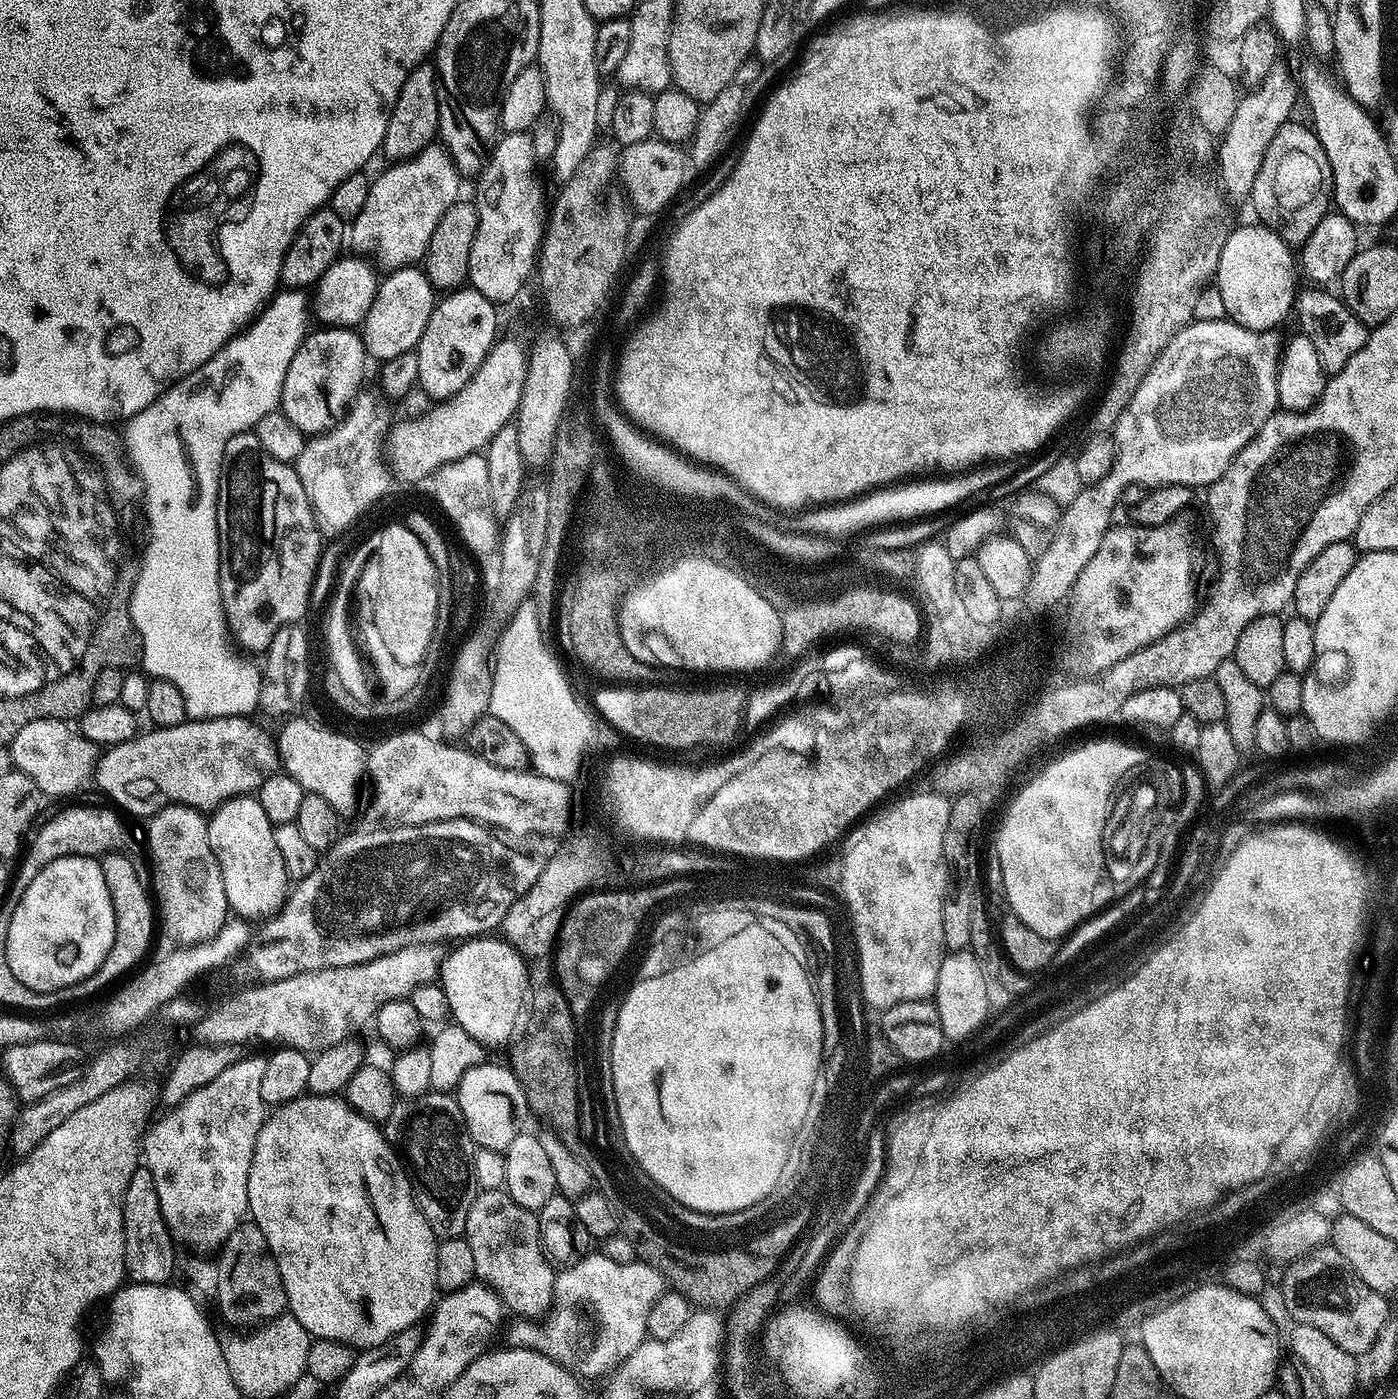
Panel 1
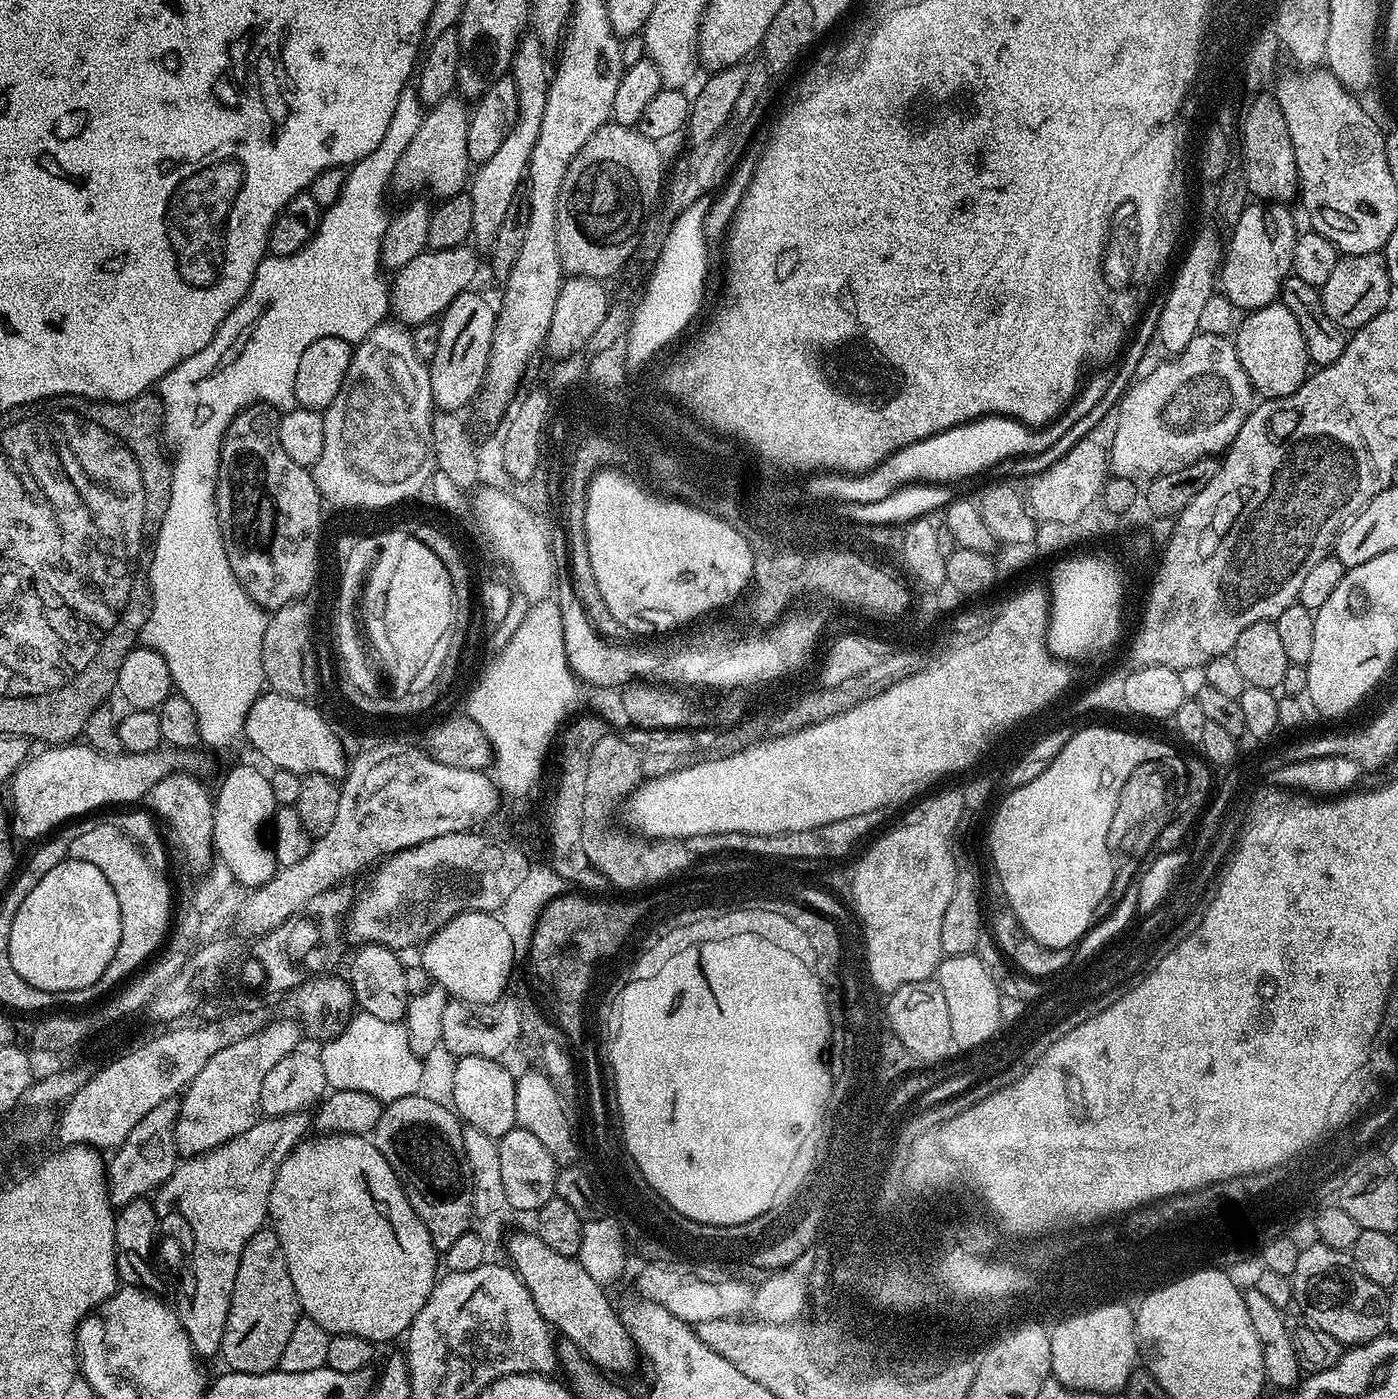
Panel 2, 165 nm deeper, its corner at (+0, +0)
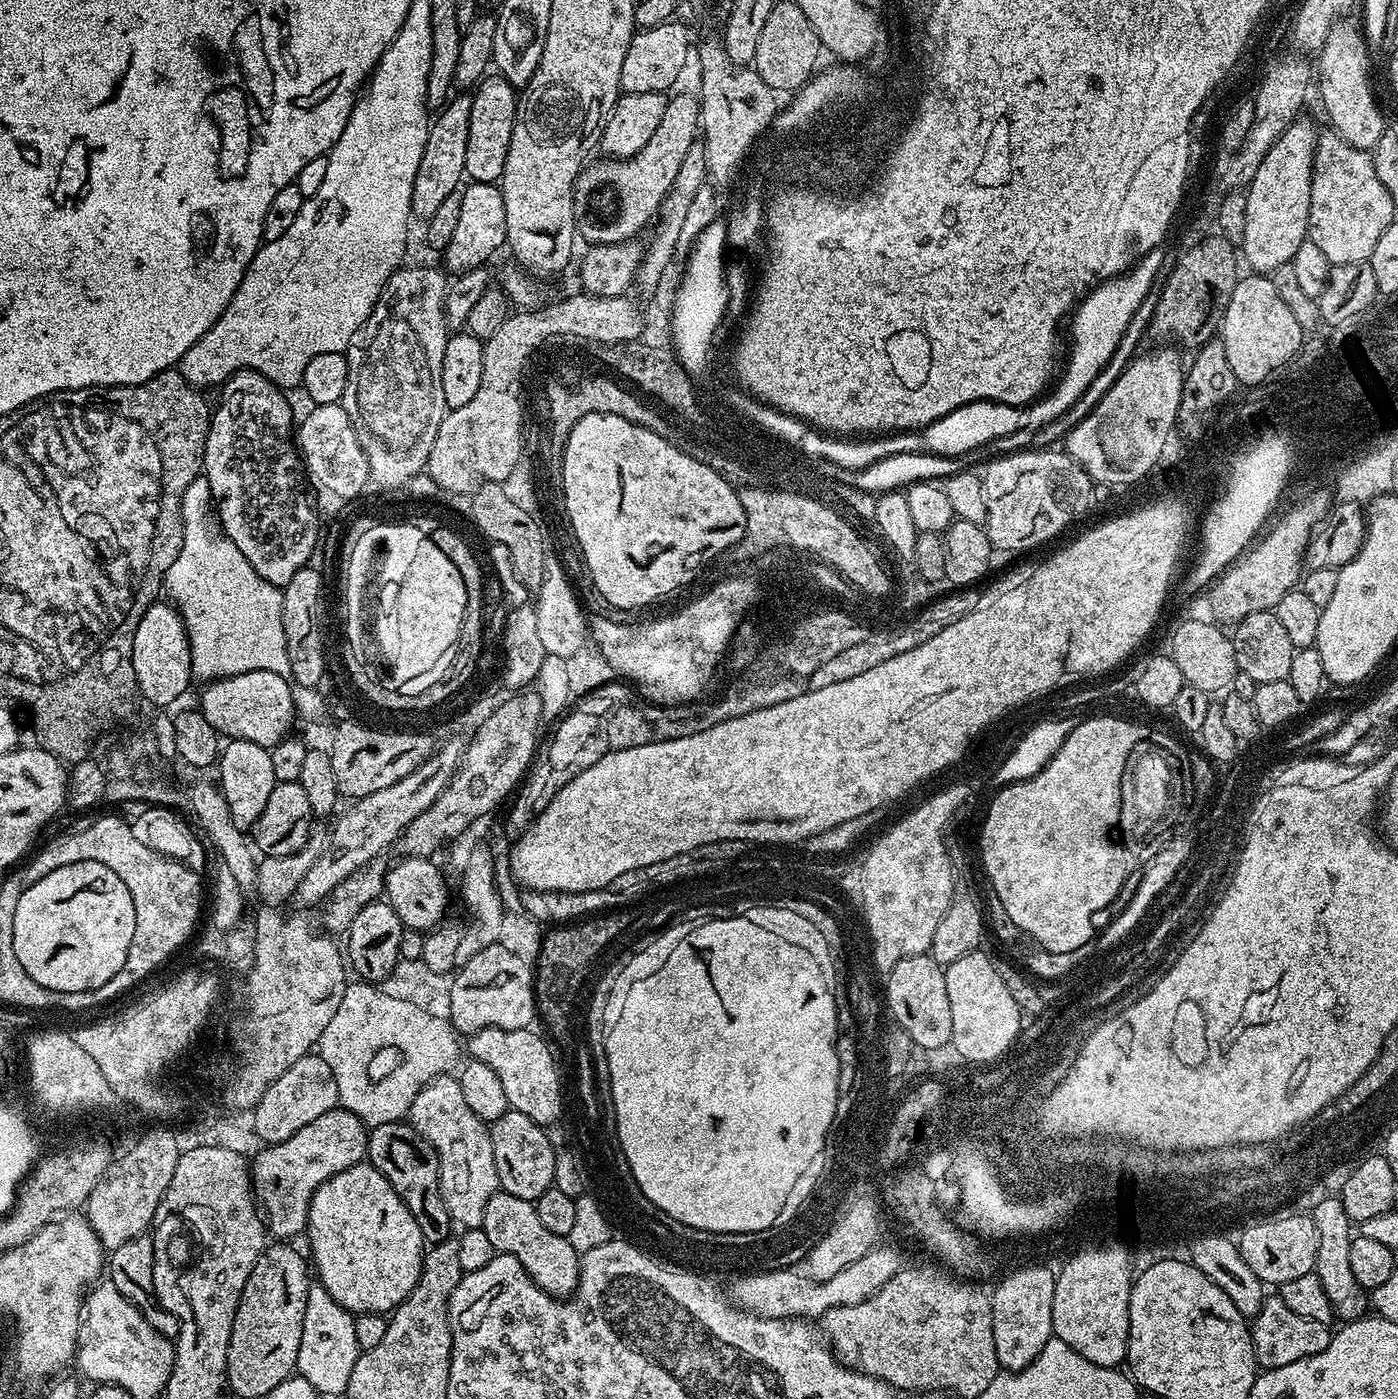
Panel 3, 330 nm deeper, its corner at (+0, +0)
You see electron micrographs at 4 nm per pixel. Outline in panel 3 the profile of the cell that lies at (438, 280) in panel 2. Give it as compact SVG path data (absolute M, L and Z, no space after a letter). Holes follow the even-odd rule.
M469 183L463 191L460 192L460 201L462 202L462 210L458 217L458 227L454 229L454 234L450 237L450 242L444 247L442 259L444 259L443 267L449 273L459 274L468 272L472 268L478 268L487 265L487 260L499 250L505 247L508 235L506 234L506 202L502 202L502 194L496 184L478 184Z

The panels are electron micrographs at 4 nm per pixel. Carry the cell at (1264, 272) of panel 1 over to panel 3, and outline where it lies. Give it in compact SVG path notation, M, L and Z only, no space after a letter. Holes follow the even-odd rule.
M1297 118L1270 146L1258 174L1246 189L1246 228L1238 245L1242 260L1256 274L1270 274L1278 266L1291 264L1298 246L1308 239L1310 218L1310 182L1312 181L1312 155L1316 149L1318 132L1308 128L1304 118Z

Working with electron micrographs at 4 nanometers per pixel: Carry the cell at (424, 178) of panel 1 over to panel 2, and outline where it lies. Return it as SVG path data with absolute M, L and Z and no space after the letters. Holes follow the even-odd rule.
M456 94L431 105L418 126L418 134L410 138L410 146L406 146L402 158L398 158L396 168L392 171L394 188L400 192L416 192L412 194L423 193L420 192L423 188L429 188L436 198L457 195L470 176L470 161L466 150L469 115L469 105Z

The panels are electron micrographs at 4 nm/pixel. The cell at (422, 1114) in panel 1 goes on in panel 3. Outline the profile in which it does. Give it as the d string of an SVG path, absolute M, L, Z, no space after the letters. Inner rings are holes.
M395 1120L389 1124L375 1125L368 1133L368 1154L367 1163L372 1164L378 1169L394 1186L398 1198L414 1214L414 1222L418 1222L418 1230L422 1230L425 1241L429 1245L441 1244L443 1240L449 1239L453 1235L454 1225L450 1214L446 1210L446 1202L442 1202L442 1190L440 1189L440 1171L438 1170L438 1158L434 1146L422 1134L418 1134L411 1123Z

